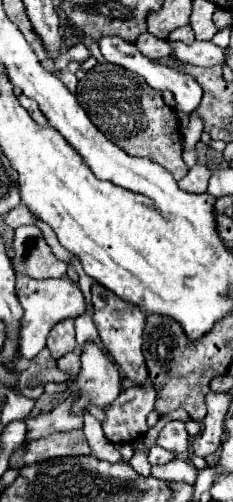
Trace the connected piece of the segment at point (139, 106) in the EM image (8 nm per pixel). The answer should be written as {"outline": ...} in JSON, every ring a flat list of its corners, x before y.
{"outline":[[98,63,78,81,76,97,90,121,128,155,148,157,160,163,176,181,188,173,188,167,182,161,180,125,172,109,164,103,162,93,148,87,140,75,114,63]]}

